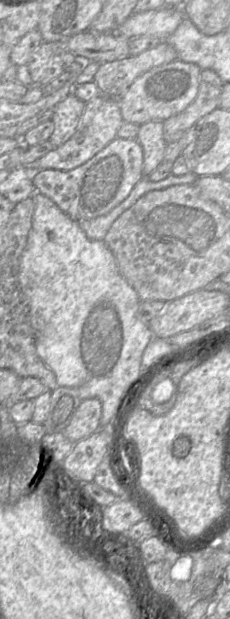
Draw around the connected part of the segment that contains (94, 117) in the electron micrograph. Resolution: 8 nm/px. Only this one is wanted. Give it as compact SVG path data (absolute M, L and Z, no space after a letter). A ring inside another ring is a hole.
M99 95L85 103L84 112L76 131L68 141L59 147L55 147L37 161L25 166L33 166L40 171L46 169L69 171L79 167L117 137L117 131L123 121L118 100Z

